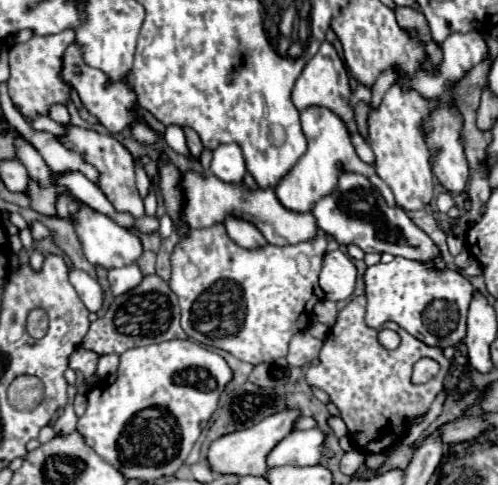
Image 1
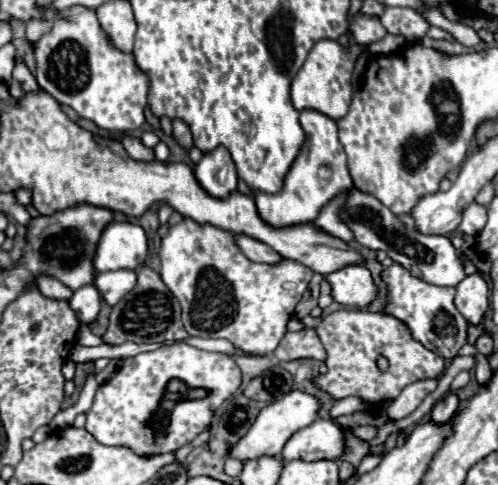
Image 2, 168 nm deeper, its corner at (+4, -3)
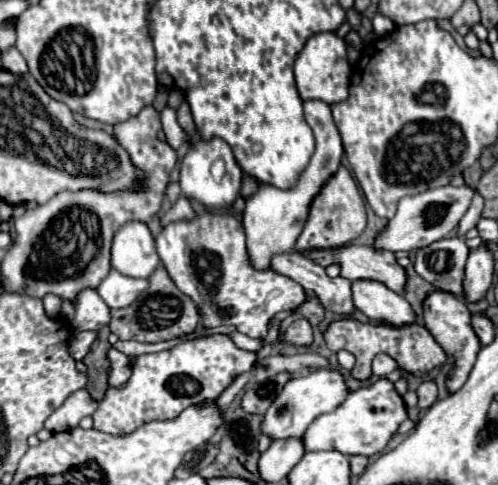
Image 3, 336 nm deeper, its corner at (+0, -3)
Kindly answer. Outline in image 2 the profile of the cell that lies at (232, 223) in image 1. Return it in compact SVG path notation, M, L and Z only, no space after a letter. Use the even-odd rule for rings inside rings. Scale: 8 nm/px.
M238 234L236 236L236 246L244 252L246 258L250 258L252 262L266 262L266 264L274 264L276 260L280 260L282 256L278 252L274 252L270 246L266 246L264 242L250 238L246 234Z

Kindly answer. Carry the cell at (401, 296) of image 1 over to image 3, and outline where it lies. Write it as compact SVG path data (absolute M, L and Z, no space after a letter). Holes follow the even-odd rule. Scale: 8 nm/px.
M436 290L424 300L424 322L426 322L426 328L432 332L432 336L436 338L436 342L448 354L448 362L452 366L452 372L446 374L446 386L450 392L456 392L456 388L460 388L466 382L466 378L476 362L476 354L482 348L482 344L470 324L470 310L466 308L466 304L462 304L458 300L458 296Z

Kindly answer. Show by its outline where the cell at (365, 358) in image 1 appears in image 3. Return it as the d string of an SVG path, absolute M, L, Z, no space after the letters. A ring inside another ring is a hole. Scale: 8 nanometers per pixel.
M344 318L344 320L332 322L328 326L324 338L326 338L326 344L330 350L348 350L356 356L356 366L352 370L352 376L358 380L366 380L372 376L370 364L372 364L372 358L380 352L392 356L402 370L412 372L412 374L426 374L428 370L438 368L446 362L446 352L440 348L440 344L434 340L434 336L424 326L418 326L418 324L410 324L404 328L390 328L380 322L362 324L358 320Z

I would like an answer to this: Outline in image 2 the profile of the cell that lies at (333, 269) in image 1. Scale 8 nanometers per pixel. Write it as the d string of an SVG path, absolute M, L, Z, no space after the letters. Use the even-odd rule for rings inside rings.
M350 264L324 276L332 288L332 298L344 306L368 306L376 296L376 286L364 266Z

